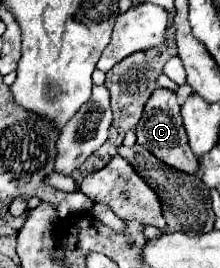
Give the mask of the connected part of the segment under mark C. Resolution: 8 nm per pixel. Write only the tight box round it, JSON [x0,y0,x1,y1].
[136,89,198,173]

